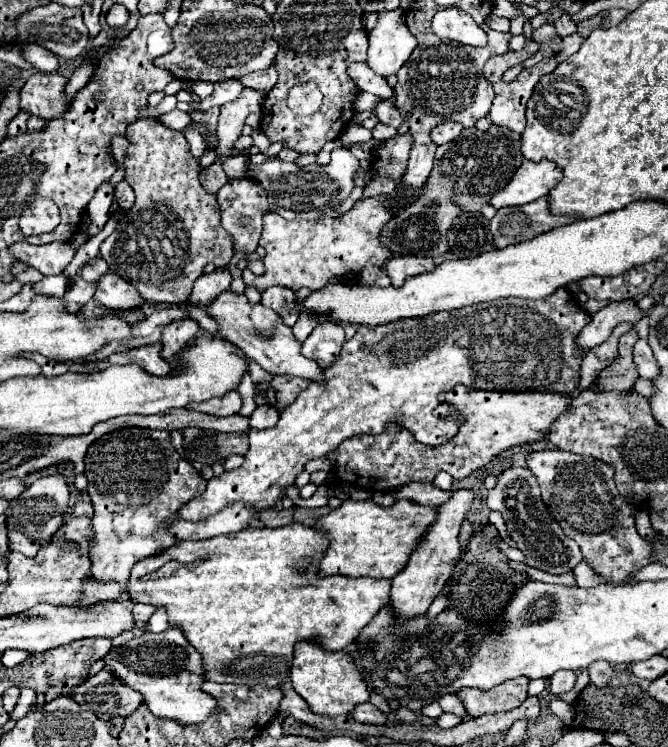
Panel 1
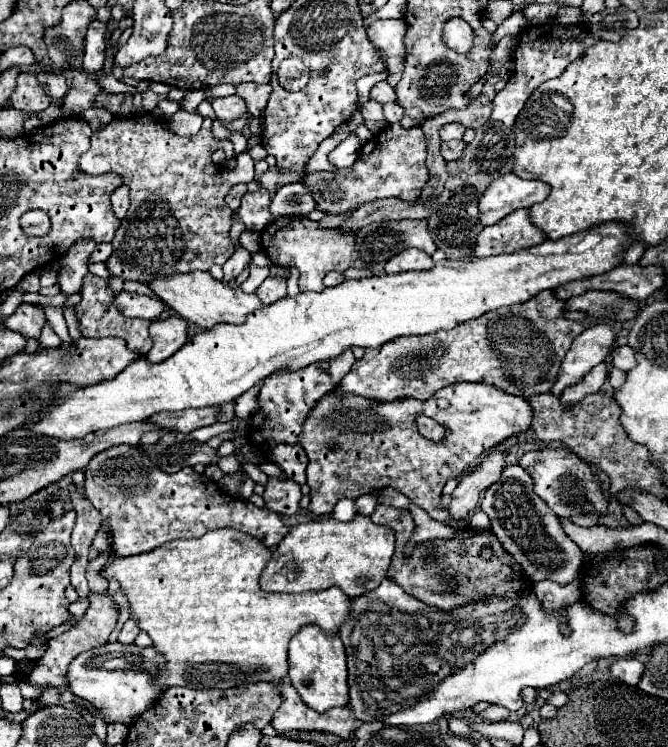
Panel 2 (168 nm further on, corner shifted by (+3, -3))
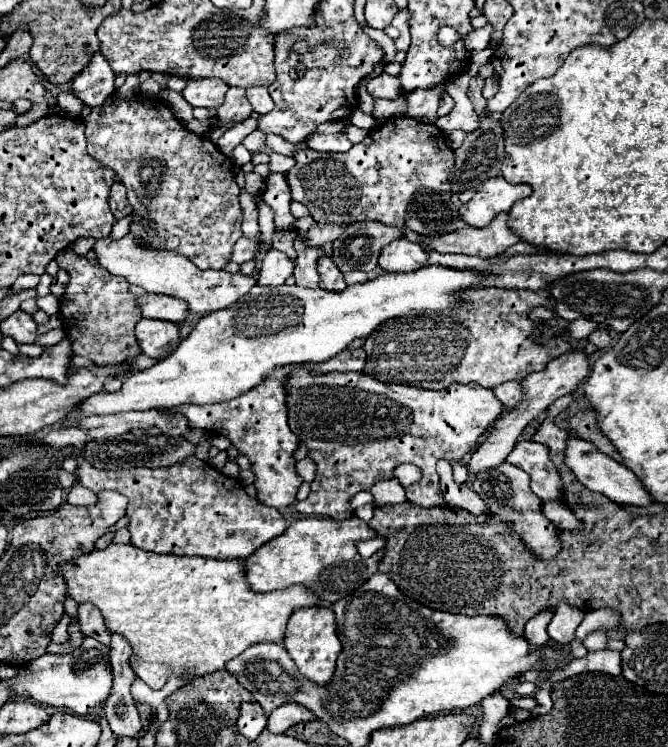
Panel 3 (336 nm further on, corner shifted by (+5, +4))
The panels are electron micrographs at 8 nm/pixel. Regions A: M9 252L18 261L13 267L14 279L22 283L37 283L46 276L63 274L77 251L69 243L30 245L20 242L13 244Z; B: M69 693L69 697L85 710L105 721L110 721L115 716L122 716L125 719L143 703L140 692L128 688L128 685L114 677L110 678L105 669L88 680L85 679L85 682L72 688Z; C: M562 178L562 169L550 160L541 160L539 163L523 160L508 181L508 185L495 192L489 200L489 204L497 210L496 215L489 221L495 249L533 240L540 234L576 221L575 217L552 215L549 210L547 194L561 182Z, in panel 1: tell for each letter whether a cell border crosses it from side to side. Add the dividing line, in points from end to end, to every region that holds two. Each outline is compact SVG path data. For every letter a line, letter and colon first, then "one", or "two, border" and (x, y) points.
A: two, border (18, 262), (21, 261), (35, 267), (45, 276)
B: one
C: two, border (546, 197), (539, 197), (521, 206), (505, 206), (497, 210)

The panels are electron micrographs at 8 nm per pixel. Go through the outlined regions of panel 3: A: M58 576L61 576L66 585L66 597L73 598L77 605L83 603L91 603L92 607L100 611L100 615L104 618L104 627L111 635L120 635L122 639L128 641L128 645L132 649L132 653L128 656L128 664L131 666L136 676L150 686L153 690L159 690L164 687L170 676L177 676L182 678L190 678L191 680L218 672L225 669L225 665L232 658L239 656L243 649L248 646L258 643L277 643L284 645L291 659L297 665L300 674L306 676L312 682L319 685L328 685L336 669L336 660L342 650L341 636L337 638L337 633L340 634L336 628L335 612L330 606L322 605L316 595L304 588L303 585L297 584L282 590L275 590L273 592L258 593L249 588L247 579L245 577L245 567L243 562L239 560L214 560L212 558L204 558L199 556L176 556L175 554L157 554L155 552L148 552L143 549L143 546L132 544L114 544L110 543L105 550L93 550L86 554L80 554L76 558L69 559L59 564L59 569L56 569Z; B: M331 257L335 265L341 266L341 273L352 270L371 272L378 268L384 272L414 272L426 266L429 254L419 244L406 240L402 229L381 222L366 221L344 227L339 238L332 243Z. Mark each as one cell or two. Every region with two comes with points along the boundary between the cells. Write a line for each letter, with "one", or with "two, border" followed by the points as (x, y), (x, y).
A: two, border (320, 604), (298, 607), (290, 614), (285, 625), (284, 644)
B: two, border (404, 237), (393, 239), (379, 251), (377, 258), (377, 265), (379, 267)

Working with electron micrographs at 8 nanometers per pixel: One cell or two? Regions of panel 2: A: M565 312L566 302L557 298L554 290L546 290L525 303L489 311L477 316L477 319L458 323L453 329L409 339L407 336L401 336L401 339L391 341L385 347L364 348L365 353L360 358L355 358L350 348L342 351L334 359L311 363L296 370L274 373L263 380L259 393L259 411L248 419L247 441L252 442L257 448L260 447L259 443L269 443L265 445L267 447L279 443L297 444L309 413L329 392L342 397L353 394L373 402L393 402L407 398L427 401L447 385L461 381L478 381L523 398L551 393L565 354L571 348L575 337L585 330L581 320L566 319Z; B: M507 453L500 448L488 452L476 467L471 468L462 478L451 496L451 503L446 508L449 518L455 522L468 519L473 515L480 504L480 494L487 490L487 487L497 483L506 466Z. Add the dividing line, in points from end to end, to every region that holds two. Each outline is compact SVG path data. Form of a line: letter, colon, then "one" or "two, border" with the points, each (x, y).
A: two, border (356, 358), (348, 371), (333, 388), (334, 391)
B: one

